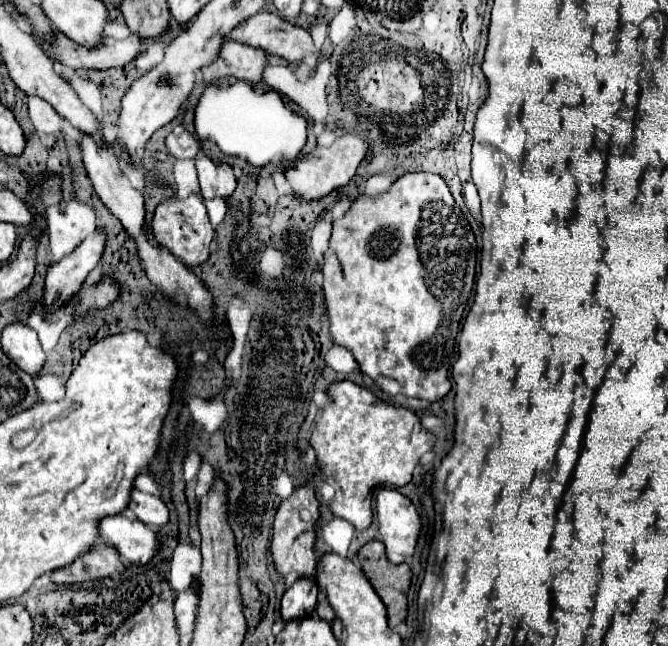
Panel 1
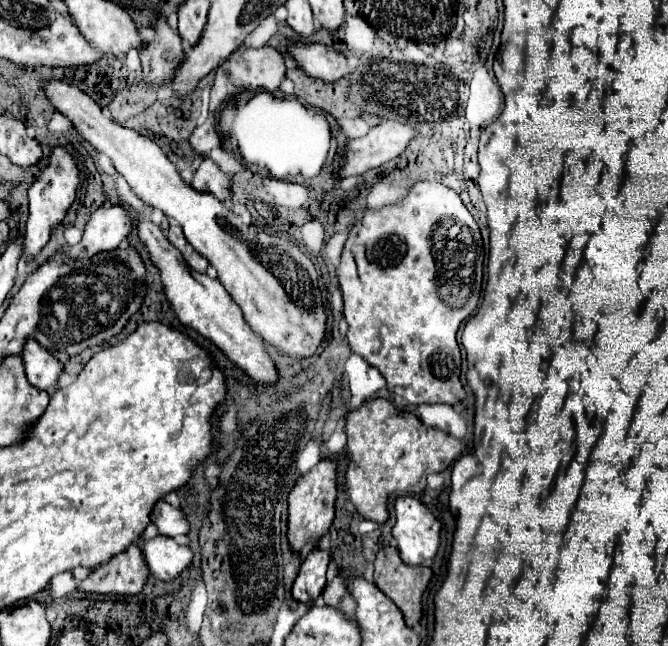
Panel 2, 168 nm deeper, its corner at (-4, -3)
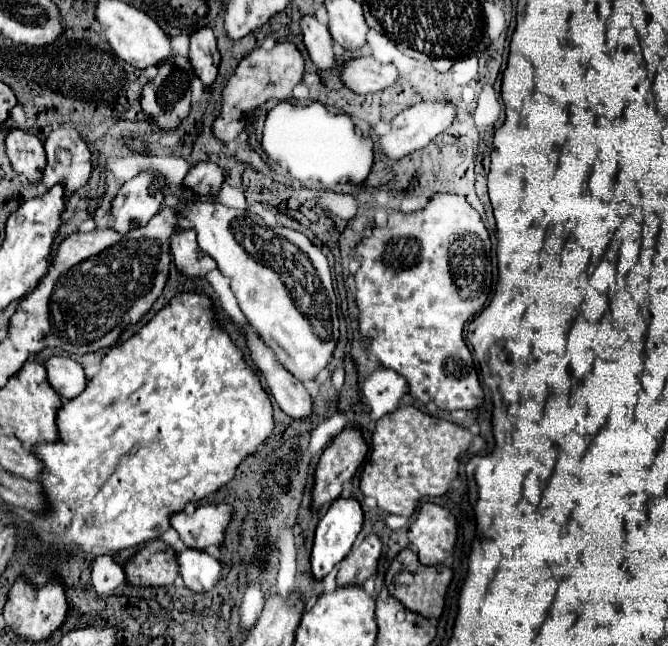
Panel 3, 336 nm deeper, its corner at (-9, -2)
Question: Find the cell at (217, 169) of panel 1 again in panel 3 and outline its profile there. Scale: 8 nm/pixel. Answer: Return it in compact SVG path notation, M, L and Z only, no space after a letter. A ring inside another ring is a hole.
M209 161L197 163L183 179L183 187L195 191L197 197L207 199L209 195L217 195L223 185L223 171Z

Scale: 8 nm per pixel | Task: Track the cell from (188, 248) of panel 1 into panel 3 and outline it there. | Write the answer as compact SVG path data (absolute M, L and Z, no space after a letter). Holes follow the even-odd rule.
M185 229L173 235L171 255L177 269L187 277L203 277L217 267L217 263L199 249L197 235L193 229Z

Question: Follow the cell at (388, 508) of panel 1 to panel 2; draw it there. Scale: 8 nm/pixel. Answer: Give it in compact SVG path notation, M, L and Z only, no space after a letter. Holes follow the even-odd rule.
M400 496L394 502L396 510L396 524L392 528L392 536L398 542L400 558L404 564L422 564L424 560L432 560L440 546L440 522L434 518L434 514L416 498L412 496Z

